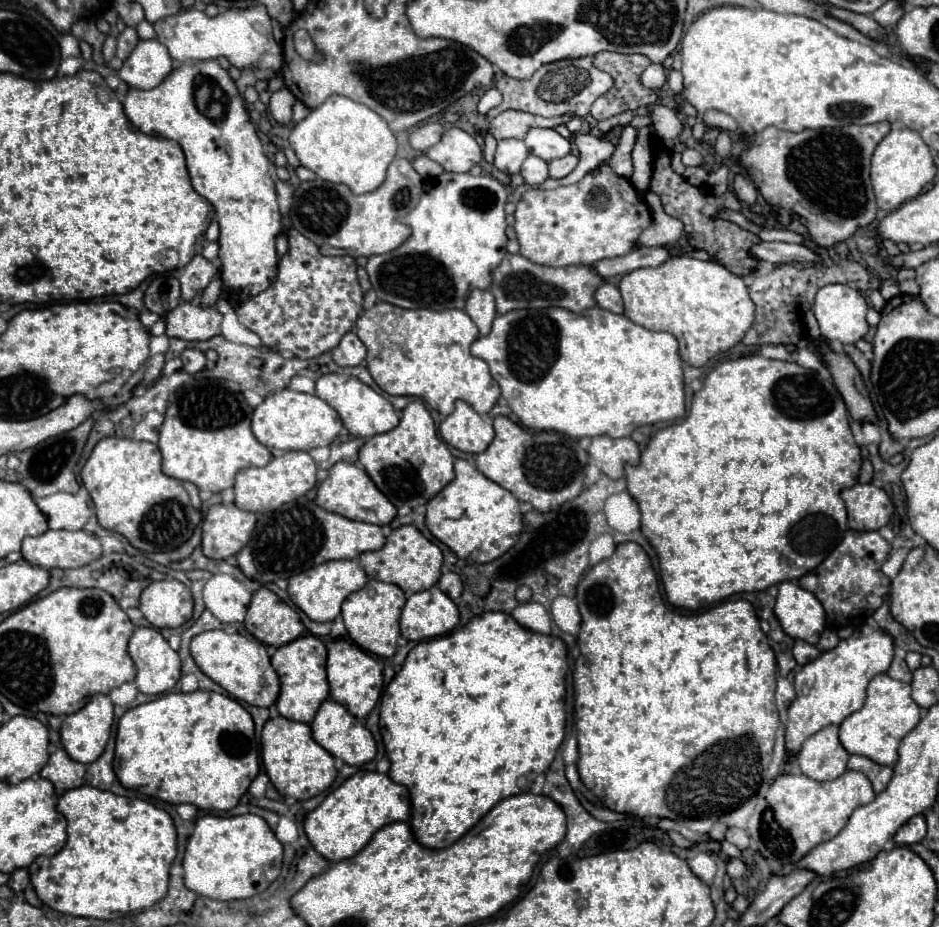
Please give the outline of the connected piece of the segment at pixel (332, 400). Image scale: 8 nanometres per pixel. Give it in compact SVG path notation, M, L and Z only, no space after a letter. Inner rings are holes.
M346 374L320 376L316 380L316 396L322 398L324 402L328 402L338 412L338 416L342 418L344 426L348 428L348 432L352 436L370 438L370 436L376 436L376 434L382 434L382 432L396 428L396 422L400 422L396 410L392 408L392 404L384 396L374 392L370 386L366 386L358 378L352 378Z

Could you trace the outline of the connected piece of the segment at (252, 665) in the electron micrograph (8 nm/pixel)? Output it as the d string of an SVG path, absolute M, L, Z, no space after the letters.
M208 630L192 638L190 652L198 668L236 700L244 700L252 706L264 706L264 708L276 702L280 694L280 680L270 664L266 646L256 638L248 638L242 634L228 634L224 630Z

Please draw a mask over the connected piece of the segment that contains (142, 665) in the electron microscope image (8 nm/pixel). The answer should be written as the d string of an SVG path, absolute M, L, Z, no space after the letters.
M140 626L130 638L128 652L138 670L134 684L142 694L164 694L180 680L180 658L156 628Z

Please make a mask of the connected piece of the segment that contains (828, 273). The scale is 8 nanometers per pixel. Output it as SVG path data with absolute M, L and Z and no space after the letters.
M842 260L834 266L810 266L804 270L794 268L792 264L778 266L774 272L756 276L750 282L750 298L756 304L756 320L752 328L744 336L746 346L764 346L764 344L798 344L806 336L806 324L804 314L812 308L816 292L826 284L848 284L860 290L878 290L882 286L882 280L878 276L872 276L862 264L852 260Z

